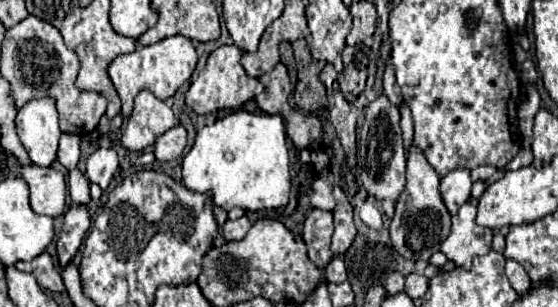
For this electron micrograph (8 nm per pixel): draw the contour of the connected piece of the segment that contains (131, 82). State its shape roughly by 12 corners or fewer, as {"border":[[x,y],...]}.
{"border":[[184,35],[118,55],[110,79],[122,117],[148,89],[172,97],[198,56]]}

